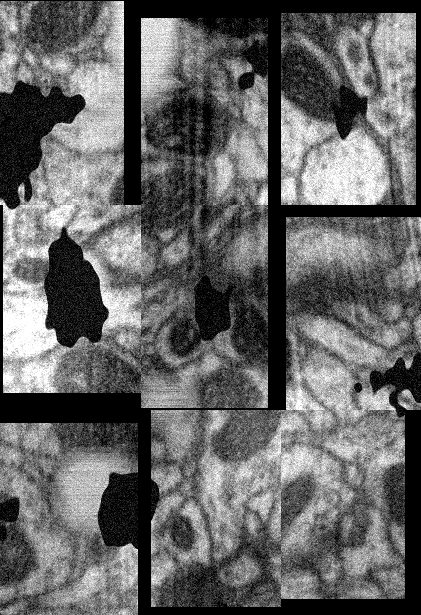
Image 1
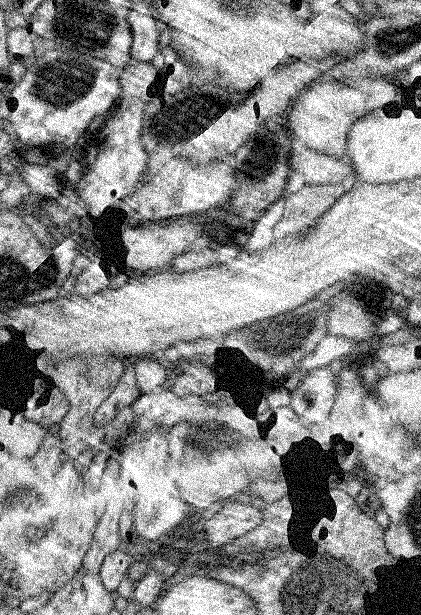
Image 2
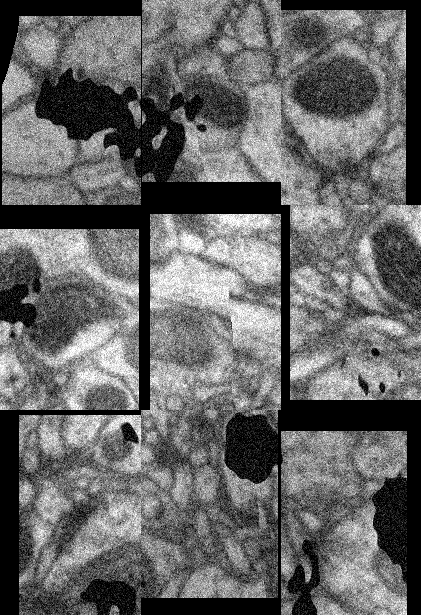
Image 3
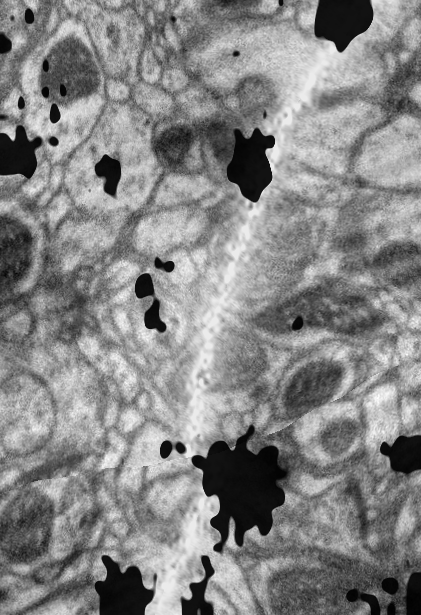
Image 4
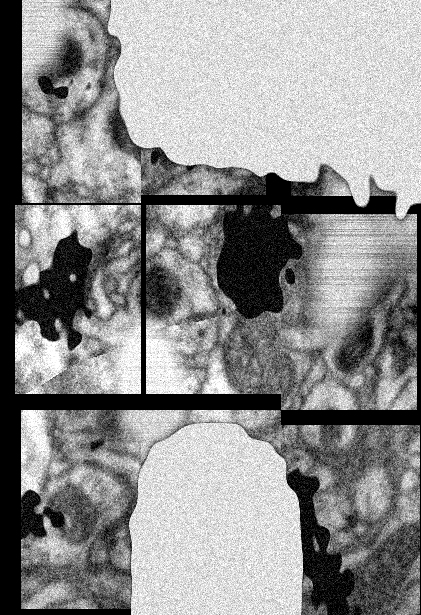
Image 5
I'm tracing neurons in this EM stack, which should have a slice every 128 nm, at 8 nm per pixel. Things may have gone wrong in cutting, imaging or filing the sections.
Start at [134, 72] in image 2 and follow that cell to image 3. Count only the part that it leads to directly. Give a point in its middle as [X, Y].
[253, 66]

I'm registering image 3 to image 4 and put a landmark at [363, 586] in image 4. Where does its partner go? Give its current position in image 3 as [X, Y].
[69, 575]

